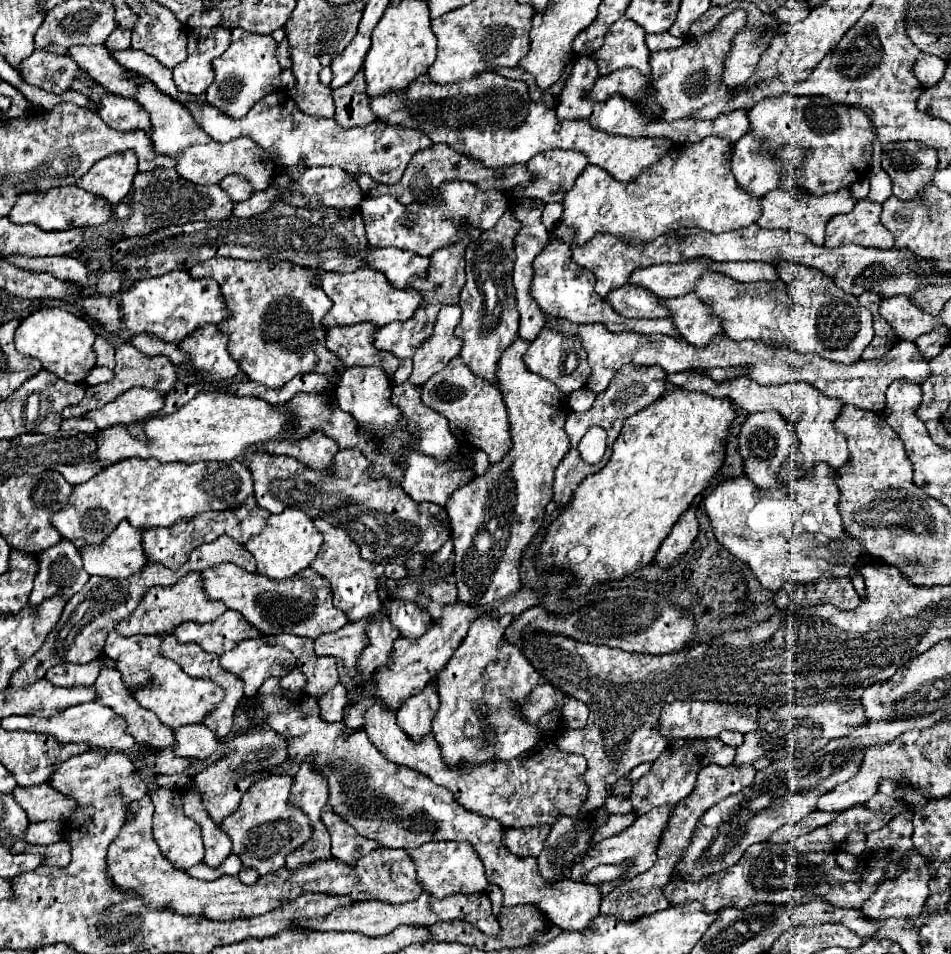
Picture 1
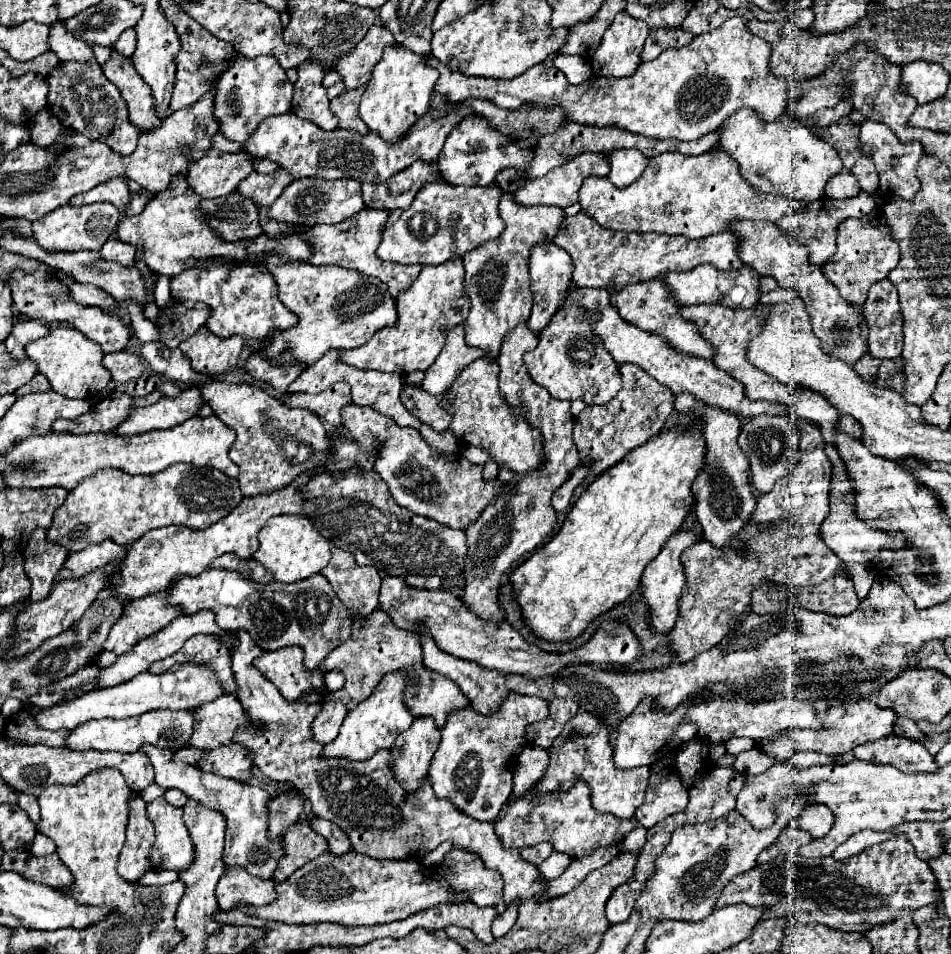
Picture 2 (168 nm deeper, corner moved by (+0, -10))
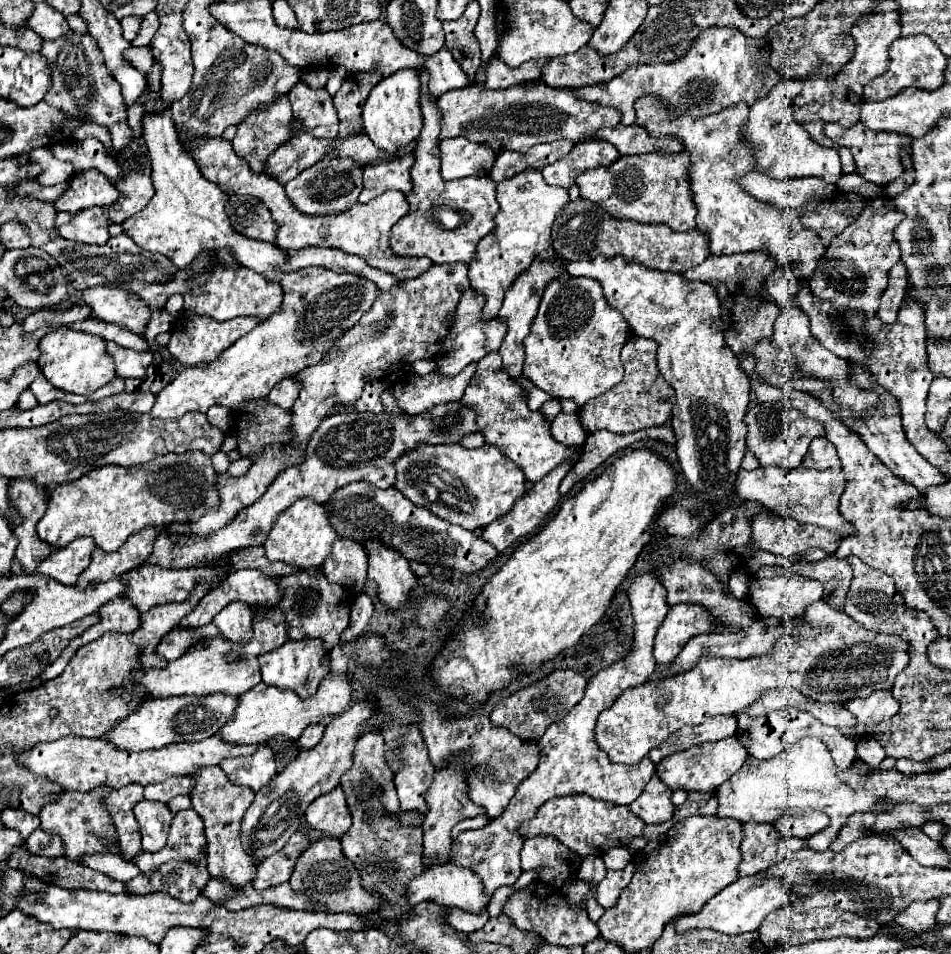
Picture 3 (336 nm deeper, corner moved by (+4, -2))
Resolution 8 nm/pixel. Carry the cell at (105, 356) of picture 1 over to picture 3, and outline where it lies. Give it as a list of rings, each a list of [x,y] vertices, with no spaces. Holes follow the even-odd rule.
[[[112,341],[108,343],[106,349],[108,349],[108,355],[116,363],[118,377],[144,377],[146,367],[152,363],[150,351],[134,351]]]

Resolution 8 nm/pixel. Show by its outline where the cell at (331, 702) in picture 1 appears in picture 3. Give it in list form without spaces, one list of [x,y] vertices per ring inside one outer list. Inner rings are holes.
[[[322,723],[308,725],[308,727],[302,731],[300,739],[298,739],[300,749],[310,749],[310,747],[314,747],[314,745],[322,739],[322,733],[324,733],[324,725],[322,725]]]

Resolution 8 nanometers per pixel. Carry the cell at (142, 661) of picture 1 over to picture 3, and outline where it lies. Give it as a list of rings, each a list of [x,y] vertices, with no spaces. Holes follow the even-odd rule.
[[[348,675],[326,677],[320,685],[320,691],[308,699],[300,699],[298,695],[294,695],[294,691],[280,691],[266,683],[258,683],[256,687],[238,697],[234,715],[224,723],[224,727],[216,735],[232,745],[260,745],[270,741],[272,737],[298,739],[308,725],[326,721],[330,715],[342,713],[348,707],[350,695],[352,687]]]

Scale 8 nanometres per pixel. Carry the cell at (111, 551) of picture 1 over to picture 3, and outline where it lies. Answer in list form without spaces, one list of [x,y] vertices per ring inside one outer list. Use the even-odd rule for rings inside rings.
[[[80,537],[68,543],[68,547],[54,549],[52,555],[44,559],[44,563],[40,563],[40,573],[56,579],[62,585],[74,585],[80,571],[88,567],[94,549],[96,549],[94,539]]]

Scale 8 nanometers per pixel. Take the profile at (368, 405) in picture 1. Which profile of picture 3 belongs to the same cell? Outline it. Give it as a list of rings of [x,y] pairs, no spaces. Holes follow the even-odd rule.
[[[418,443],[416,449],[400,455],[394,461],[394,467],[396,467],[394,489],[398,489],[414,505],[428,509],[430,513],[434,513],[440,519],[446,519],[448,523],[462,525],[468,531],[480,529],[492,523],[492,519],[506,515],[512,509],[512,503],[520,499],[520,495],[524,495],[526,491],[526,477],[520,471],[520,467],[516,467],[516,463],[512,463],[512,459],[508,459],[496,445],[488,445],[488,443],[482,445],[480,449],[466,449],[458,443],[452,445]]]

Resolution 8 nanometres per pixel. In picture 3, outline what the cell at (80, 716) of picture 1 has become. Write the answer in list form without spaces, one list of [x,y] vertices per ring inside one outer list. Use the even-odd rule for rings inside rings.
[[[204,695],[204,699],[188,699],[188,697],[172,697],[172,699],[146,699],[136,711],[132,711],[126,719],[116,721],[102,739],[112,743],[118,749],[142,751],[142,749],[160,749],[170,743],[180,741],[202,741],[216,733],[216,727],[232,715],[232,707],[236,707],[238,697],[226,695]]]

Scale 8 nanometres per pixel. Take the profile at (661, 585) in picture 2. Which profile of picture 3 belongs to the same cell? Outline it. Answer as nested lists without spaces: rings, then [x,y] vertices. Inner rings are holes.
[[[648,571],[644,575],[638,575],[632,581],[628,597],[630,597],[632,615],[634,615],[634,649],[632,649],[632,653],[626,659],[610,665],[608,669],[598,671],[588,681],[584,699],[576,707],[572,707],[572,711],[564,719],[560,719],[558,723],[552,723],[548,727],[548,731],[538,741],[540,763],[518,785],[516,795],[510,799],[506,811],[482,829],[462,831],[456,837],[456,841],[452,843],[452,851],[450,851],[452,863],[468,867],[474,873],[478,873],[486,895],[492,895],[502,885],[512,885],[520,877],[520,873],[522,873],[520,847],[522,847],[524,839],[520,839],[518,827],[522,821],[532,819],[542,803],[546,803],[552,797],[560,797],[560,795],[584,793],[584,795],[590,795],[592,799],[610,801],[616,805],[630,805],[644,791],[648,779],[656,771],[656,765],[648,757],[644,757],[634,767],[622,765],[622,763],[620,765],[612,763],[608,759],[608,755],[604,755],[604,751],[598,747],[596,733],[594,733],[598,715],[604,709],[612,707],[612,703],[618,699],[618,695],[624,689],[646,683],[648,677],[652,675],[652,671],[656,669],[656,661],[652,655],[654,637],[670,609],[666,603],[666,587],[662,585],[662,581],[656,575],[652,575],[652,571]]]

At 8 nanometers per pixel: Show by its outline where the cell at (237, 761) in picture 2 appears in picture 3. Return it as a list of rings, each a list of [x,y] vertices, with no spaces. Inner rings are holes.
[[[260,745],[256,753],[248,757],[232,757],[226,761],[232,765],[226,767],[226,775],[230,777],[230,781],[234,785],[248,785],[254,791],[268,785],[268,781],[276,775],[274,753],[268,745]]]

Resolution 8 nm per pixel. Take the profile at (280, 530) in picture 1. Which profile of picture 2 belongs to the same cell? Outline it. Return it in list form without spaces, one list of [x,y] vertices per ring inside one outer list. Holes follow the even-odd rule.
[[[280,515],[268,519],[266,527],[258,535],[260,549],[252,555],[258,563],[262,563],[268,571],[274,573],[274,581],[292,583],[298,579],[306,579],[310,575],[316,575],[322,571],[322,567],[330,561],[330,543],[324,539],[312,519],[306,515]]]

